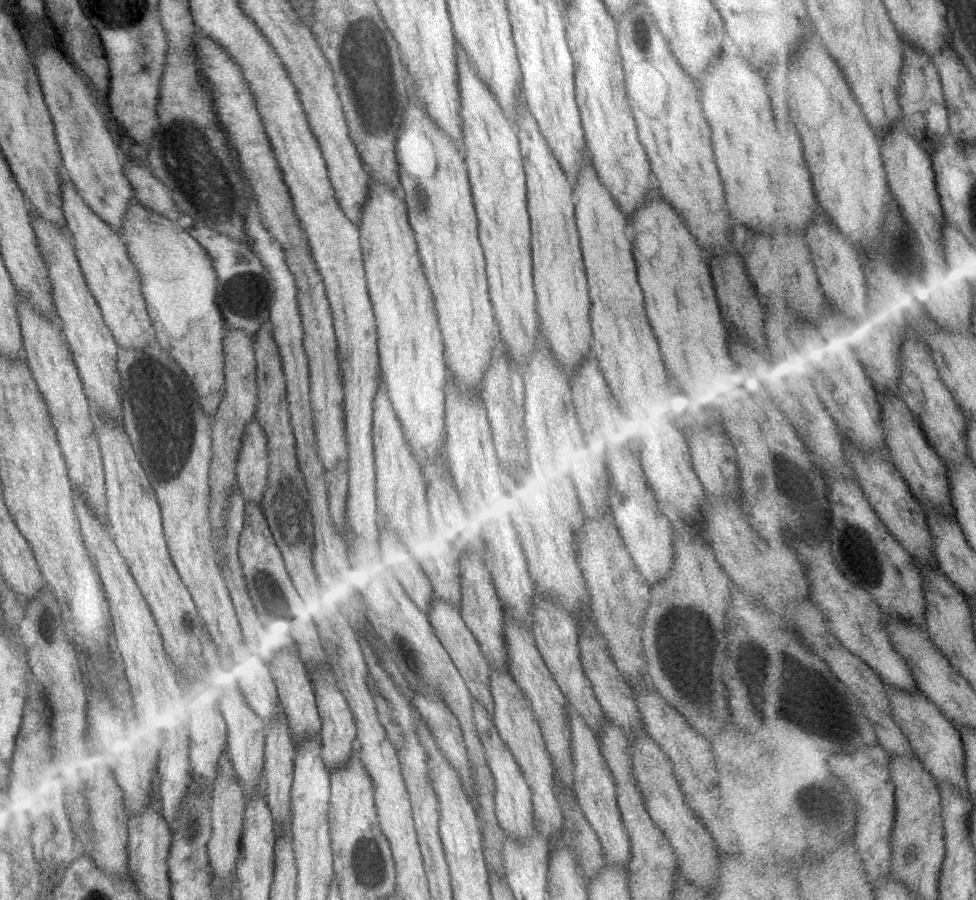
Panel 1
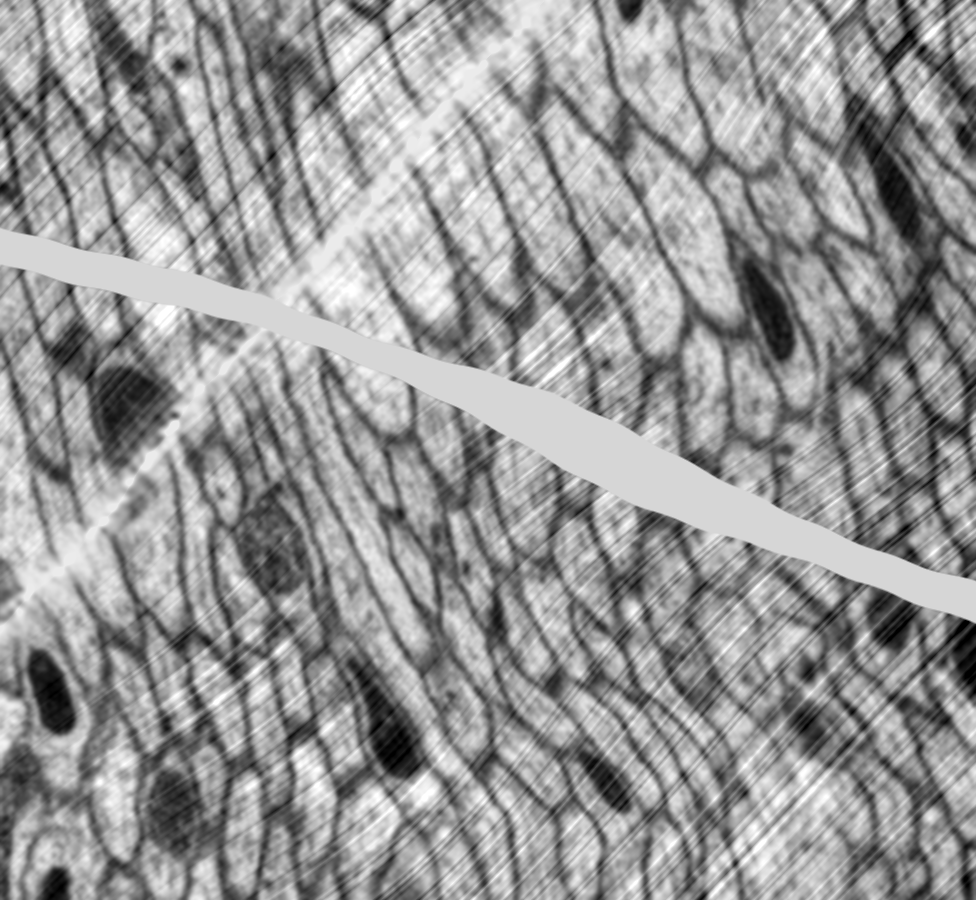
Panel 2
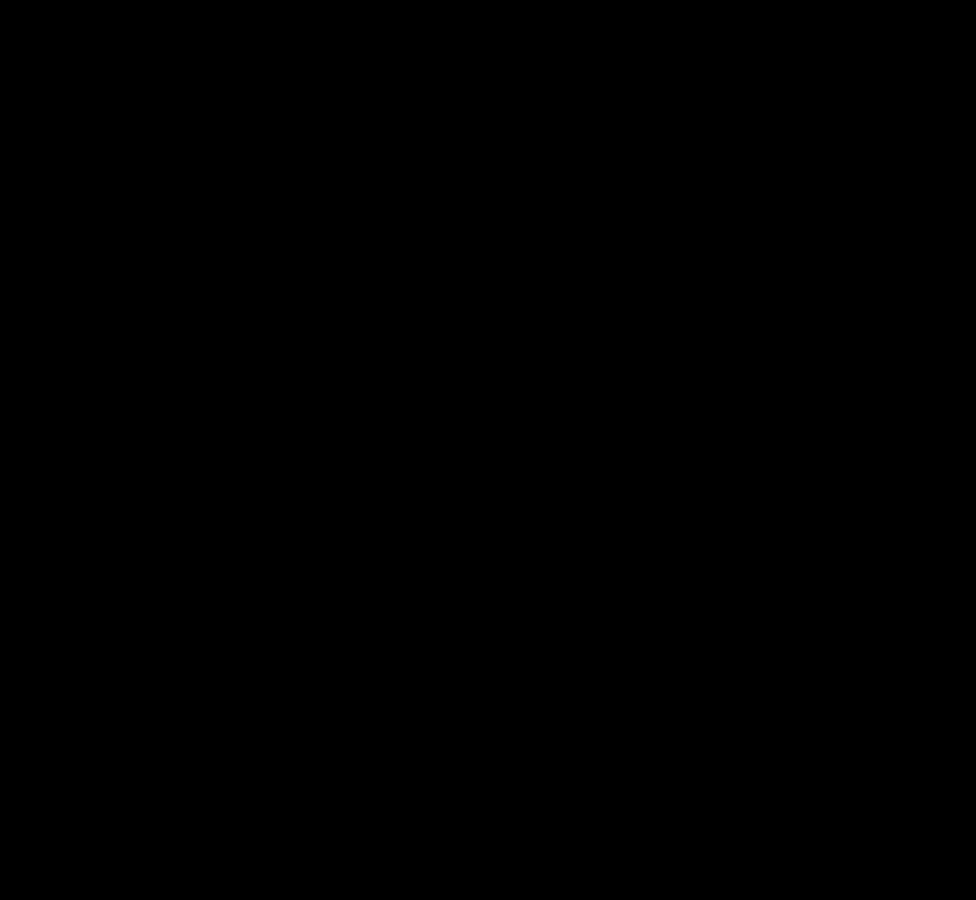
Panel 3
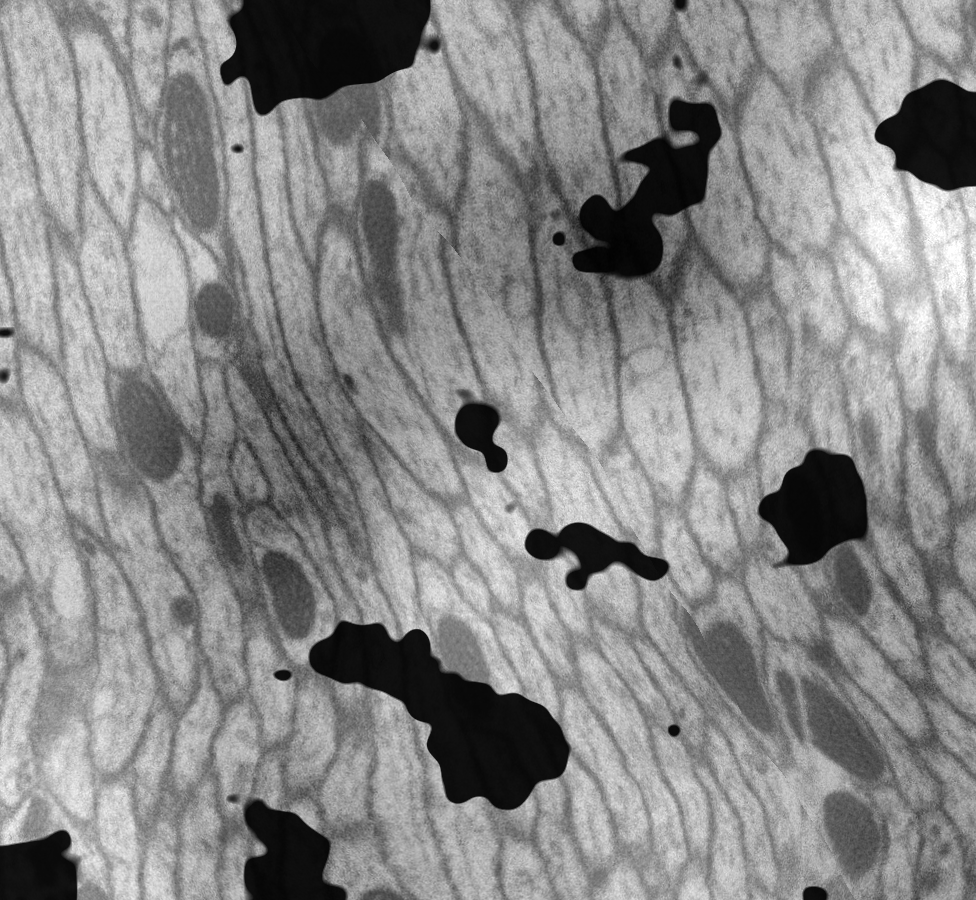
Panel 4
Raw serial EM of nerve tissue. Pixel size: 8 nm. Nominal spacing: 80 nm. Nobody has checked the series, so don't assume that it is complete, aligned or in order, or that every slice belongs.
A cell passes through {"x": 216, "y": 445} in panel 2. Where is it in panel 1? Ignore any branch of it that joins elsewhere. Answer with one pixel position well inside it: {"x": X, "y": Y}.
{"x": 250, "y": 470}

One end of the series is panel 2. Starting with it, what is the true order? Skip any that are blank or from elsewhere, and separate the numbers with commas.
2, 1, 4

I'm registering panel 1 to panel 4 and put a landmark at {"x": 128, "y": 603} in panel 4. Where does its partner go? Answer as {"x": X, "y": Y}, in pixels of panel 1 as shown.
{"x": 146, "y": 628}

